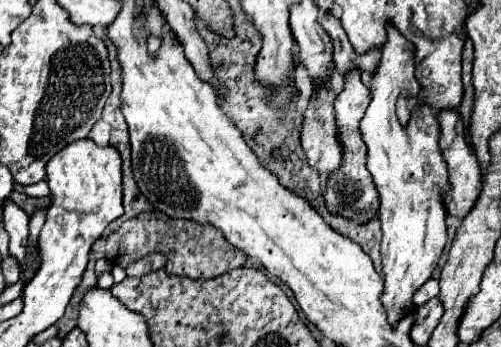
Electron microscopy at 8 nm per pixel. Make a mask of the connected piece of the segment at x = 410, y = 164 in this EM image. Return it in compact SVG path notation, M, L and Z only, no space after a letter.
M388 27L388 41L382 47L382 59L376 69L376 73L370 77L370 93L372 101L366 109L366 115L360 123L362 139L368 147L366 155L366 167L376 183L376 189L380 193L380 209L378 219L382 223L382 275L384 275L384 295L380 301L384 303L384 309L388 313L388 321L392 327L396 323L412 313L416 309L412 297L414 293L432 277L432 271L442 255L442 249L446 245L446 207L444 207L444 191L448 191L448 171L446 163L442 159L438 139L440 139L440 125L436 117L432 115L432 109L426 105L420 105L408 123L408 129L404 129L396 117L396 99L400 91L408 91L410 95L420 93L420 85L414 77L414 45L394 27Z

